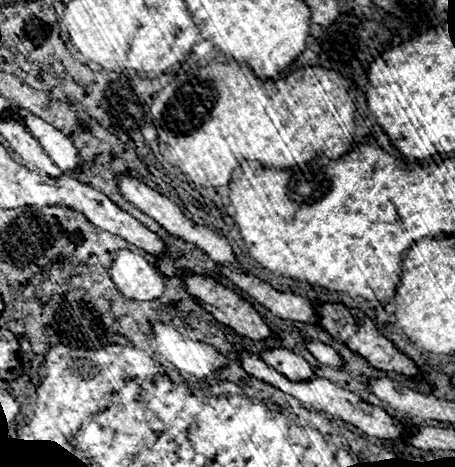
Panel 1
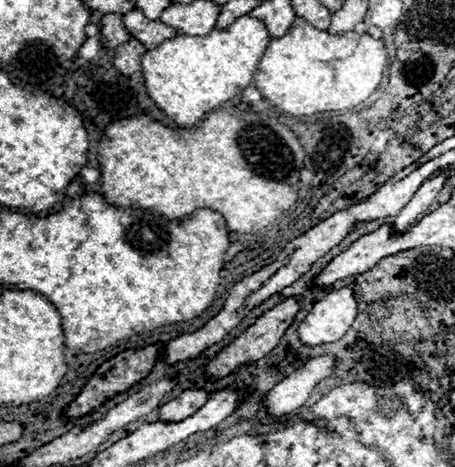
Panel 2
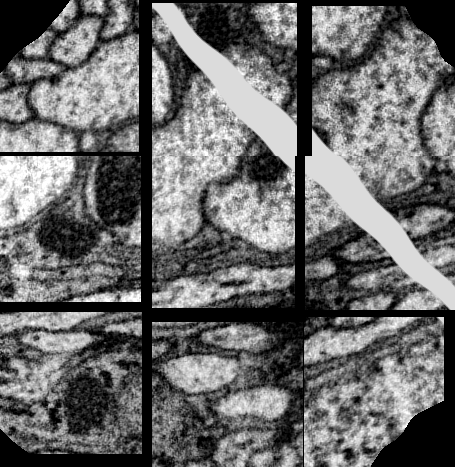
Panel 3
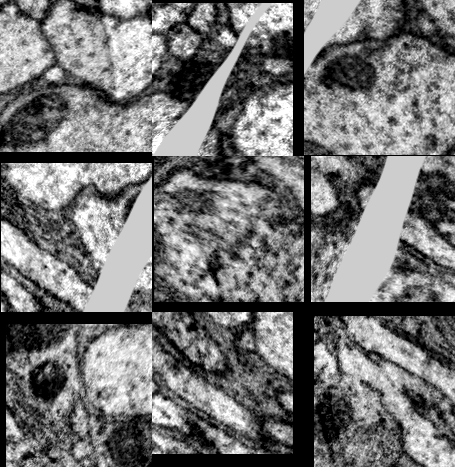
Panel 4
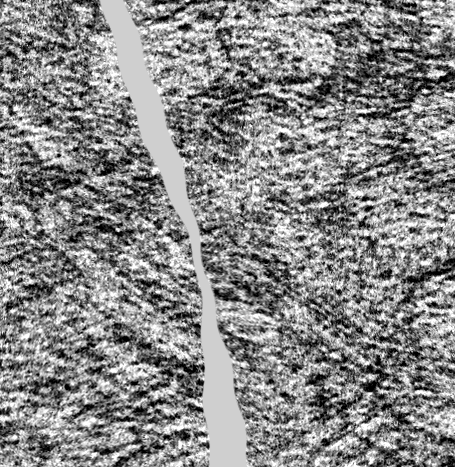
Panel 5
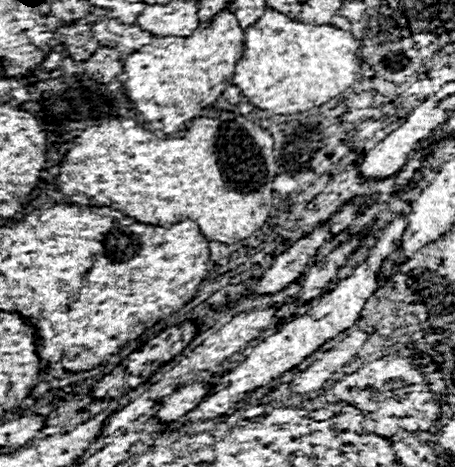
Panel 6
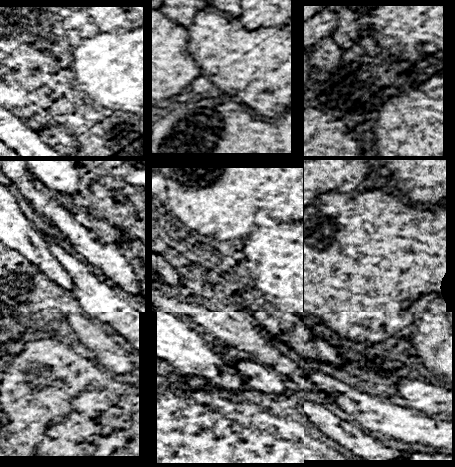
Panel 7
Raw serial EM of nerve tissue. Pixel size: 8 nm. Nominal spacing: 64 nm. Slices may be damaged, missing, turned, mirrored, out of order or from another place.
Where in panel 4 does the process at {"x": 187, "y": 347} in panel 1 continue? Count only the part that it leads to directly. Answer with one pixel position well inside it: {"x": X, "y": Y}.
{"x": 318, "y": 194}

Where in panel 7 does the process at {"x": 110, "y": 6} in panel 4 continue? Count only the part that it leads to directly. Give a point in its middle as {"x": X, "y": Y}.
{"x": 259, "y": 11}

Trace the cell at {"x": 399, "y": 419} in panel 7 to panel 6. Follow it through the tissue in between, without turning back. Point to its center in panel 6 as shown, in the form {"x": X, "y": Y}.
{"x": 55, "y": 453}

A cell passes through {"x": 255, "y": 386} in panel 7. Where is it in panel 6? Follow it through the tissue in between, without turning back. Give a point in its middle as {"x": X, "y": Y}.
{"x": 182, "y": 402}

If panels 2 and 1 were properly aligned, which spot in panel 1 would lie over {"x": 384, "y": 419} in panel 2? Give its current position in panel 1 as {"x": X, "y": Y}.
{"x": 82, "y": 379}

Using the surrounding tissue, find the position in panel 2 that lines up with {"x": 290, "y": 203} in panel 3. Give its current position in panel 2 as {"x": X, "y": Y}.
{"x": 158, "y": 281}

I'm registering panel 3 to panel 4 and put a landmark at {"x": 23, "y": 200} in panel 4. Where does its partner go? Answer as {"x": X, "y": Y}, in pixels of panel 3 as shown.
{"x": 167, "y": 251}

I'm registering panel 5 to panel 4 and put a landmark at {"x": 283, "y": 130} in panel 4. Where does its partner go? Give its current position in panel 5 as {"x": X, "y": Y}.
{"x": 443, "y": 122}

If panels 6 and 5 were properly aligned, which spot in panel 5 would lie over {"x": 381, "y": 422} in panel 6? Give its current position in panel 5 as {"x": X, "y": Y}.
{"x": 52, "y": 431}

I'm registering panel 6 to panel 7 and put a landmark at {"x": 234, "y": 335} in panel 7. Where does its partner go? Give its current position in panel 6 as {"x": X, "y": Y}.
{"x": 219, "y": 351}

